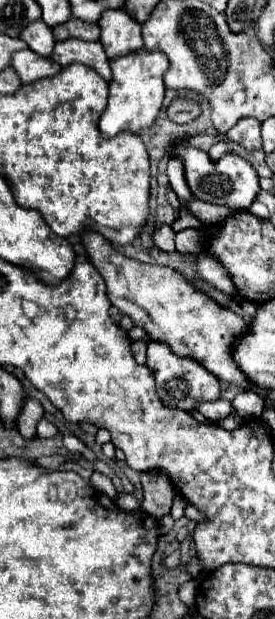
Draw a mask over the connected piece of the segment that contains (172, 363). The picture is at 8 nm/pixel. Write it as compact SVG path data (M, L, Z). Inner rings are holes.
M150 340L148 342L148 360L146 360L146 366L154 372L158 396L160 396L160 400L166 406L180 408L180 410L190 410L190 408L184 408L184 400L190 400L192 406L196 406L198 402L220 398L220 382L218 382L218 378L212 372L208 372L206 368L202 368L202 364L198 364L196 360L176 356L170 350L168 344Z

